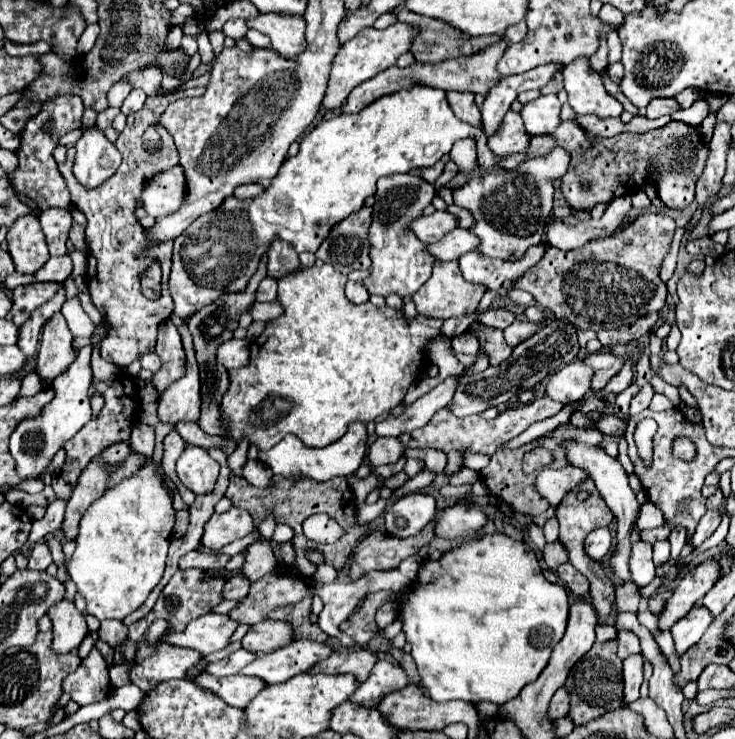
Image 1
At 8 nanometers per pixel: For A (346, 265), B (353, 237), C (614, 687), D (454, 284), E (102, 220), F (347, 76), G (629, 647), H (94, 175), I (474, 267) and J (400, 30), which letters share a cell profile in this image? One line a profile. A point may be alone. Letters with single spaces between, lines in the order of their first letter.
A B
C
D
E
F J
G
H
I

